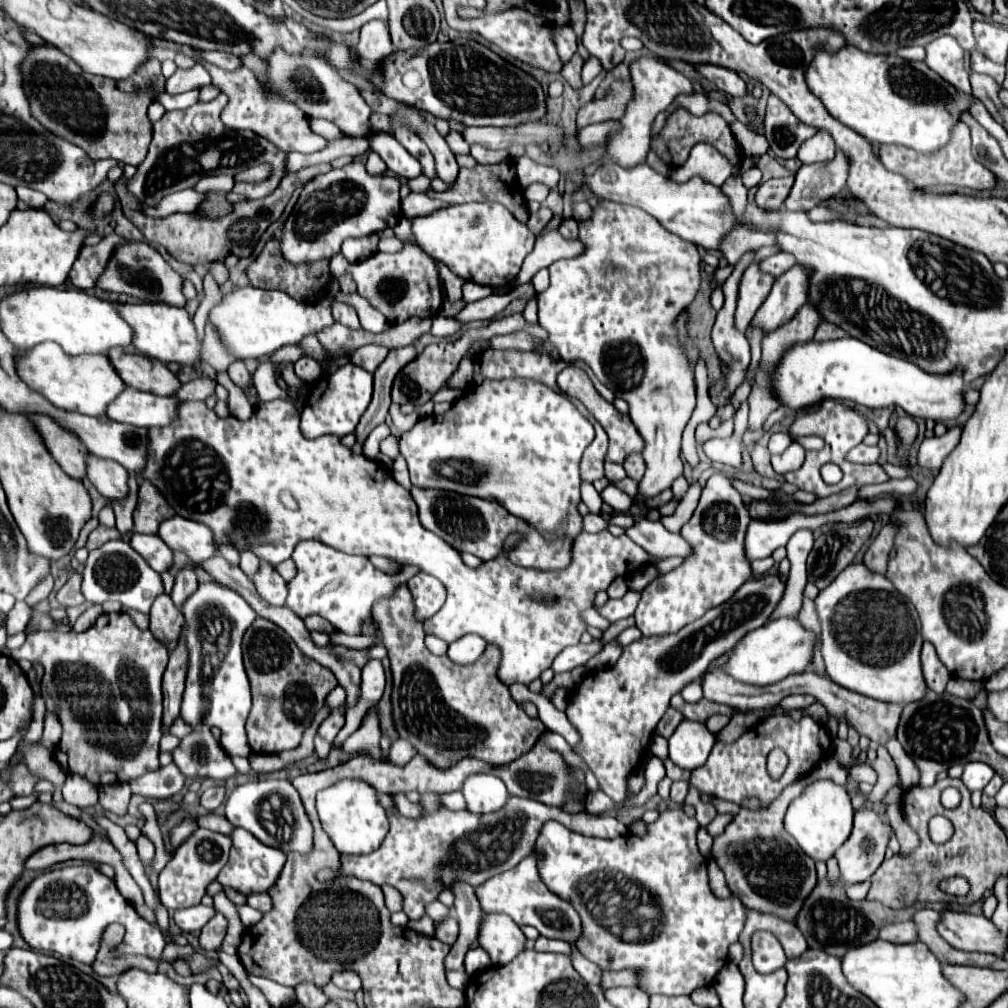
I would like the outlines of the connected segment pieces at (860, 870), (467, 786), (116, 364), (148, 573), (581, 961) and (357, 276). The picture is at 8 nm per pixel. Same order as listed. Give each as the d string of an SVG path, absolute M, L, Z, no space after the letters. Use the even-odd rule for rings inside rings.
M861 809L861 811L855 811L855 825L853 825L853 831L849 835L849 839L845 841L845 845L841 845L841 849L837 849L835 857L839 861L839 869L841 869L841 877L853 885L853 883L861 883L861 881L867 881L871 879L871 875L879 869L879 865L883 863L883 857L885 857L885 851L887 851L887 845L889 845L889 839L891 839L891 825L885 823L885 819L871 811L871 809Z
M489 773L469 775L461 787L461 793L467 803L467 811L473 813L491 813L505 805L509 791L505 783Z
M113 347L107 353L109 361L117 375L125 381L125 385L135 387L139 391L147 391L153 395L173 395L181 383L179 379L165 367L165 363L145 357L141 353L131 353L121 347Z
M121 539L107 541L101 547L89 551L83 569L83 595L89 603L103 605L105 601L117 601L127 609L149 613L151 603L163 593L165 591L163 591L161 575L155 573L127 541Z
M573 947L573 951L571 951L571 963L573 963L575 971L577 971L587 983L591 983L591 985L599 985L599 983L601 983L601 973L603 973L603 971L601 971L597 965L593 965L589 959L581 957L581 953L577 951L577 947Z
M405 243L399 253L375 253L373 257L353 265L343 257L343 253L335 253L331 259L333 277L339 277L347 271L353 275L359 295L365 297L377 311L381 311L389 323L401 323L409 317L433 317L443 303L435 259L421 251L417 245Z

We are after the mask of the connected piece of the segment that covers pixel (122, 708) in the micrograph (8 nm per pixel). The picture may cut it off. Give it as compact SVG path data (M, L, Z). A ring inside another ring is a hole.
M105 613L91 629L83 633L61 633L51 629L29 635L25 645L13 651L13 659L25 655L29 655L31 663L43 665L43 699L47 709L57 713L63 725L63 737L55 747L55 757L63 765L65 773L79 773L93 785L111 785L115 781L133 781L139 775L160 767L159 743L163 736L162 677L169 651L151 635L151 631L137 629L127 613ZM107 629L117 629L119 643L131 643L129 653L121 655L121 647L117 647L117 655L109 653Z

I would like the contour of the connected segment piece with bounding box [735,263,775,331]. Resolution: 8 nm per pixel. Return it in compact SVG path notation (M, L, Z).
M759 263L749 265L749 269L745 271L745 277L741 279L741 285L739 285L739 301L737 301L737 311L735 311L737 329L745 331L749 327L753 315L757 313L757 309L769 295L773 281L775 281L773 275L761 273Z

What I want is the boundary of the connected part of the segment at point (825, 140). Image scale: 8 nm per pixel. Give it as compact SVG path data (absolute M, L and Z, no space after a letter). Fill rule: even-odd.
M817 131L811 139L801 145L801 163L817 163L817 161L831 161L835 157L835 141L827 131Z

